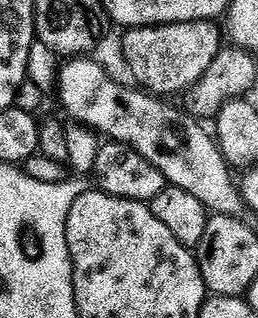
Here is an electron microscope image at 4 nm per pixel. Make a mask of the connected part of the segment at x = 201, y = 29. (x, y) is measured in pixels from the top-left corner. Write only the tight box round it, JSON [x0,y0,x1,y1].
[120,21,220,95]

